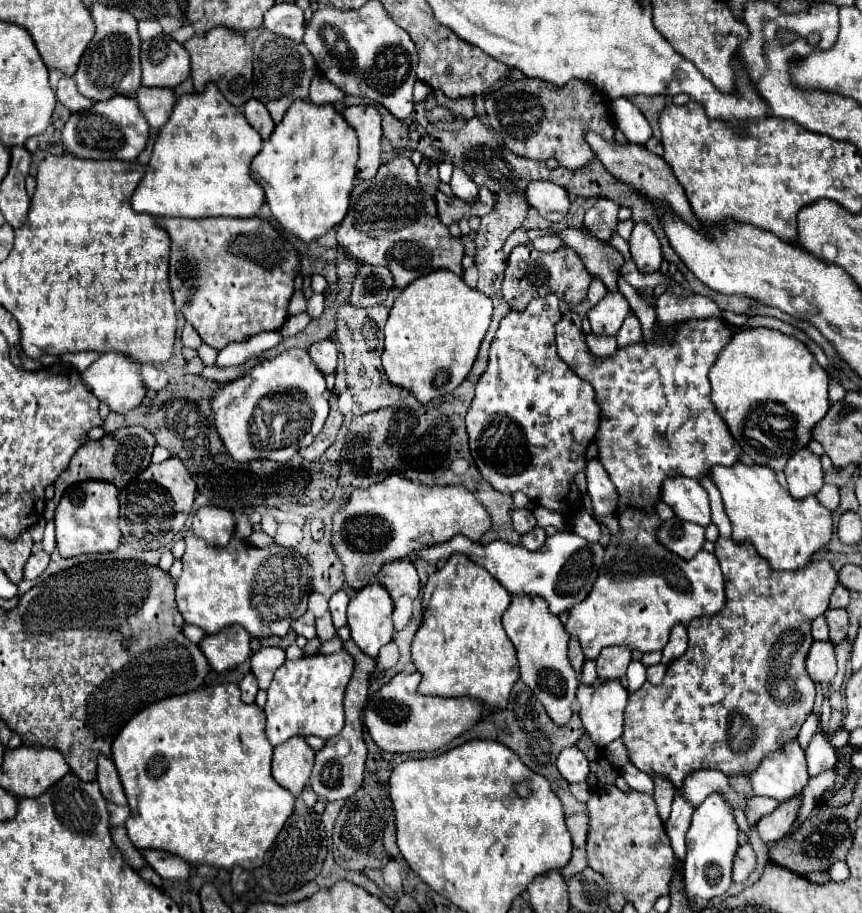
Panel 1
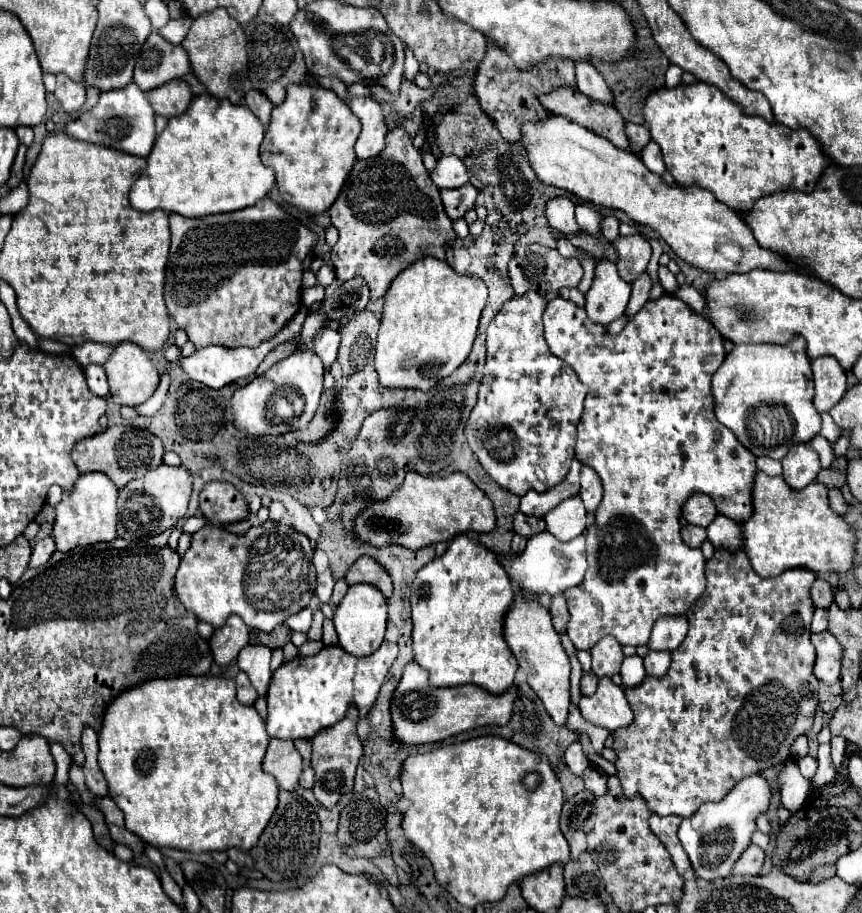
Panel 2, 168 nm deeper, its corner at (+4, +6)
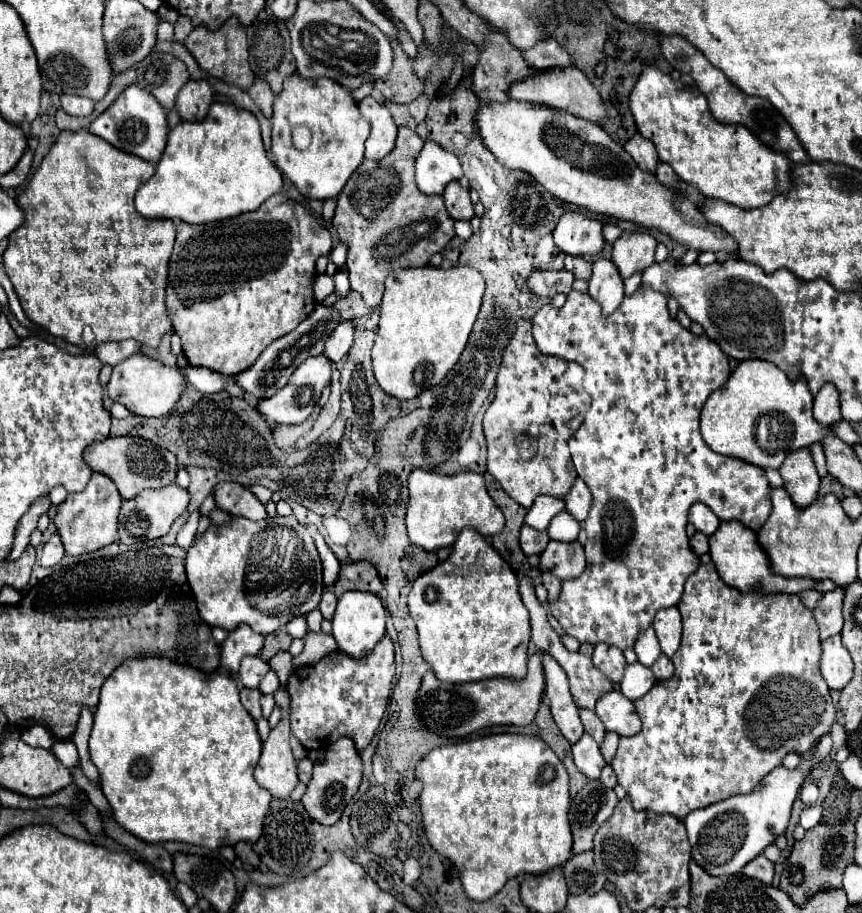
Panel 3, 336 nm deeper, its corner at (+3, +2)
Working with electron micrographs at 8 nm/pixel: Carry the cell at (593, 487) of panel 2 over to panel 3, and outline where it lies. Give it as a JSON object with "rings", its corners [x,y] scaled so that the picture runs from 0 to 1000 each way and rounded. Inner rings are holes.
{"rings":[[[674,524],[667,526],[667,530],[662,532],[660,541],[655,543],[655,550],[658,550],[658,561],[662,561],[672,572],[676,572],[686,559],[686,550],[688,550],[688,543],[683,541],[683,535],[679,532],[679,528],[674,528]]]}

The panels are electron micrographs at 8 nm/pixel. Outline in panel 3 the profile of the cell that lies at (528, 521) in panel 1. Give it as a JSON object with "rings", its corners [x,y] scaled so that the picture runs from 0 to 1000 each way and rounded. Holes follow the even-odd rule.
{"rings":[[[611,574],[604,576],[604,602],[609,605],[609,609],[618,609],[618,607],[628,607],[637,594],[637,587],[635,583],[628,583],[628,581],[621,581]]]}

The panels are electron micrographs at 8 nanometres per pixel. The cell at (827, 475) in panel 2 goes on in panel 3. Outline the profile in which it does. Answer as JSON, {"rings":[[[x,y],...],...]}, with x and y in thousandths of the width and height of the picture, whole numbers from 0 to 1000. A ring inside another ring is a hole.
{"rings":[[[959,519],[959,521],[952,526],[950,543],[957,543],[957,541],[969,541],[973,548],[978,548],[978,532],[976,532],[964,519]]]}

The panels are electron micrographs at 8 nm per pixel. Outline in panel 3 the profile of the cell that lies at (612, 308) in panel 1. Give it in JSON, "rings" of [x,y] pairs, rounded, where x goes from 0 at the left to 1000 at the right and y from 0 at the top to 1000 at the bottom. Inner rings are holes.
{"rings":[[[695,283],[688,287],[688,302],[683,307],[683,324],[688,324],[688,329],[697,333],[697,340],[702,346],[711,344],[720,335],[725,326],[723,307],[709,285]]]}

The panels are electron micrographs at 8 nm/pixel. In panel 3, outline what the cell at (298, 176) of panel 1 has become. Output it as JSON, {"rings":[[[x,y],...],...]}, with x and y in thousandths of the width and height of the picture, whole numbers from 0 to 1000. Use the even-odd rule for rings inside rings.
{"rings":[[[345,81],[333,85],[326,103],[319,107],[314,136],[314,169],[319,171],[319,182],[354,217],[389,217],[421,175],[421,156],[428,149],[428,134],[416,125],[407,101],[382,85],[356,88]],[[342,138],[356,138],[361,142],[361,158],[356,164],[345,164],[340,160],[338,142]]]}

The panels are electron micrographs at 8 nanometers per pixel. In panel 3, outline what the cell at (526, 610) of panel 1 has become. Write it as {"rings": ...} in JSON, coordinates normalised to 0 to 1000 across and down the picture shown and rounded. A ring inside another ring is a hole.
{"rings":[[[623,712],[623,714],[628,716],[628,727],[630,727],[630,738],[632,738],[632,767],[637,769],[642,789],[646,791],[651,804],[665,815],[665,813],[669,813],[669,811],[679,804],[679,800],[676,800],[676,793],[674,793],[674,789],[672,789],[672,775],[667,773],[667,769],[665,769],[665,765],[662,765],[662,758],[660,758],[658,738],[655,738],[653,732],[646,727],[646,723],[639,721],[635,714],[628,714],[628,712]]]}

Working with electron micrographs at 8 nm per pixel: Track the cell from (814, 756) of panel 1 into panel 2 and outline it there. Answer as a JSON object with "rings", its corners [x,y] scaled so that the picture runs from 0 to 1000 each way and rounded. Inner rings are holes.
{"rings":[[[933,828],[933,830],[923,832],[923,837],[926,837],[926,841],[928,841],[930,850],[933,850],[933,852],[937,852],[937,854],[942,854],[942,850],[947,848],[947,841],[949,841],[949,835],[947,835],[944,830],[940,830],[940,828]]]}

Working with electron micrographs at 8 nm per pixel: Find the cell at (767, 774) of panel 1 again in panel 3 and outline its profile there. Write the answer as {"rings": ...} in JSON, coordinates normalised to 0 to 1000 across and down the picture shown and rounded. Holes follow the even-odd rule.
{"rings":[[[934,883],[929,894],[927,894],[927,903],[934,909],[943,907],[945,903],[950,903],[950,898],[952,898],[952,883]]]}

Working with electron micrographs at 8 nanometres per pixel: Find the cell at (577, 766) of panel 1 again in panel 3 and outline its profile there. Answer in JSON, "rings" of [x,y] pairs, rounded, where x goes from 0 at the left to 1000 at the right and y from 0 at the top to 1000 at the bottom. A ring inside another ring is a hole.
{"rings":[[[679,804],[672,813],[665,815],[665,832],[667,832],[667,839],[672,841],[672,846],[679,848],[683,854],[695,852],[697,841],[704,837],[702,830],[697,828],[695,817],[690,815],[690,811],[683,804]]]}

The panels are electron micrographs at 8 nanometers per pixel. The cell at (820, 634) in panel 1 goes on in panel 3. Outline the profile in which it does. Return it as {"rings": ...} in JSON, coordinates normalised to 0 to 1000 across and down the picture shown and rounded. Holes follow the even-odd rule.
{"rings":[[[971,644],[966,648],[957,648],[950,662],[943,666],[945,679],[950,683],[952,701],[964,699],[966,694],[976,692],[976,686],[978,686],[976,659],[978,659],[978,644]]]}

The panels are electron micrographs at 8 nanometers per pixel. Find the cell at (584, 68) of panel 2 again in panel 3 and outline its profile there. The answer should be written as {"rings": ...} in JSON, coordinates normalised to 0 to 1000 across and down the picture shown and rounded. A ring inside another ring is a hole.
{"rings":[[[642,42],[630,48],[625,46],[614,57],[607,57],[607,64],[621,74],[642,74],[644,70],[667,74],[667,68],[665,68],[665,64],[660,64],[660,57],[648,46],[642,46]]]}

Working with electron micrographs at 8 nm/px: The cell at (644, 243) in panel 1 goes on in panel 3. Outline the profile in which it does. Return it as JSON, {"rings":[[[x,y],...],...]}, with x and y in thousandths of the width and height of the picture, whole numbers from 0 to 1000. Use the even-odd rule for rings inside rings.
{"rings":[[[734,254],[723,256],[711,267],[711,289],[716,291],[723,307],[732,304],[739,298],[746,298],[755,289],[760,289],[760,261],[753,256]]]}

